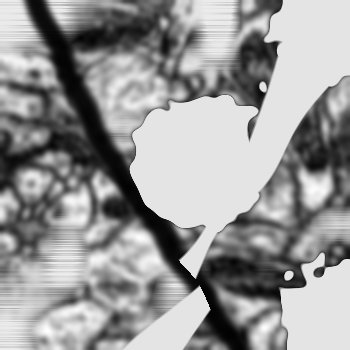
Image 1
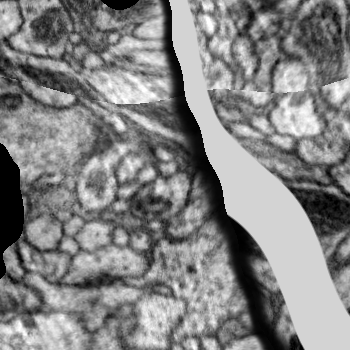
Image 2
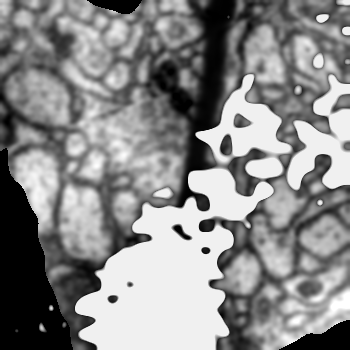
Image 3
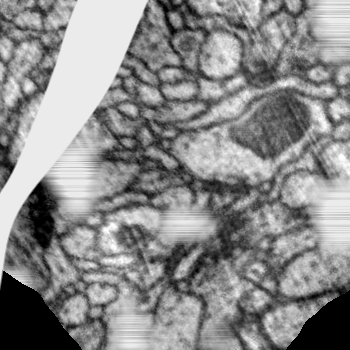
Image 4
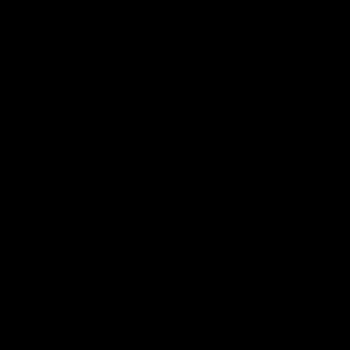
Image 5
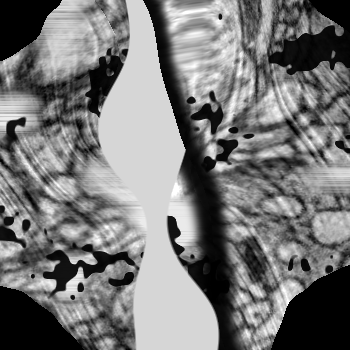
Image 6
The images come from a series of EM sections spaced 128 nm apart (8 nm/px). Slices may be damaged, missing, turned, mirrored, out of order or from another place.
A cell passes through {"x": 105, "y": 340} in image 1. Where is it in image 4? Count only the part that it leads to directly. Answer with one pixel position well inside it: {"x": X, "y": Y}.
{"x": 255, "y": 303}

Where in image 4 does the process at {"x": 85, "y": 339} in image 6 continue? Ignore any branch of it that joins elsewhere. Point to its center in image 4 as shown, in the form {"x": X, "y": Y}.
{"x": 293, "y": 2}

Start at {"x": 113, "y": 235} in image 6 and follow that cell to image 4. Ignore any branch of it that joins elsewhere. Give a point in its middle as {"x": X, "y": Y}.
{"x": 319, "y": 73}

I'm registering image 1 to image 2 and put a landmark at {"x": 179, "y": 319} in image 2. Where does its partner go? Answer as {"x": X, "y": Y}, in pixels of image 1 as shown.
{"x": 79, "y": 324}

